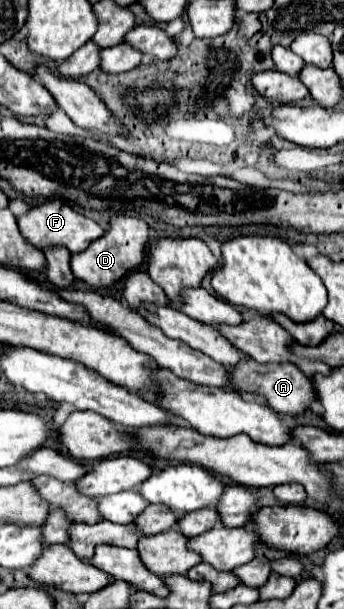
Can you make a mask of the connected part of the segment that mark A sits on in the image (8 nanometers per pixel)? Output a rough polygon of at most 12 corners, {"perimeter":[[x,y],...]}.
{"perimeter":[[244,358],[228,374],[238,392],[298,416],[314,400],[294,364]]}

